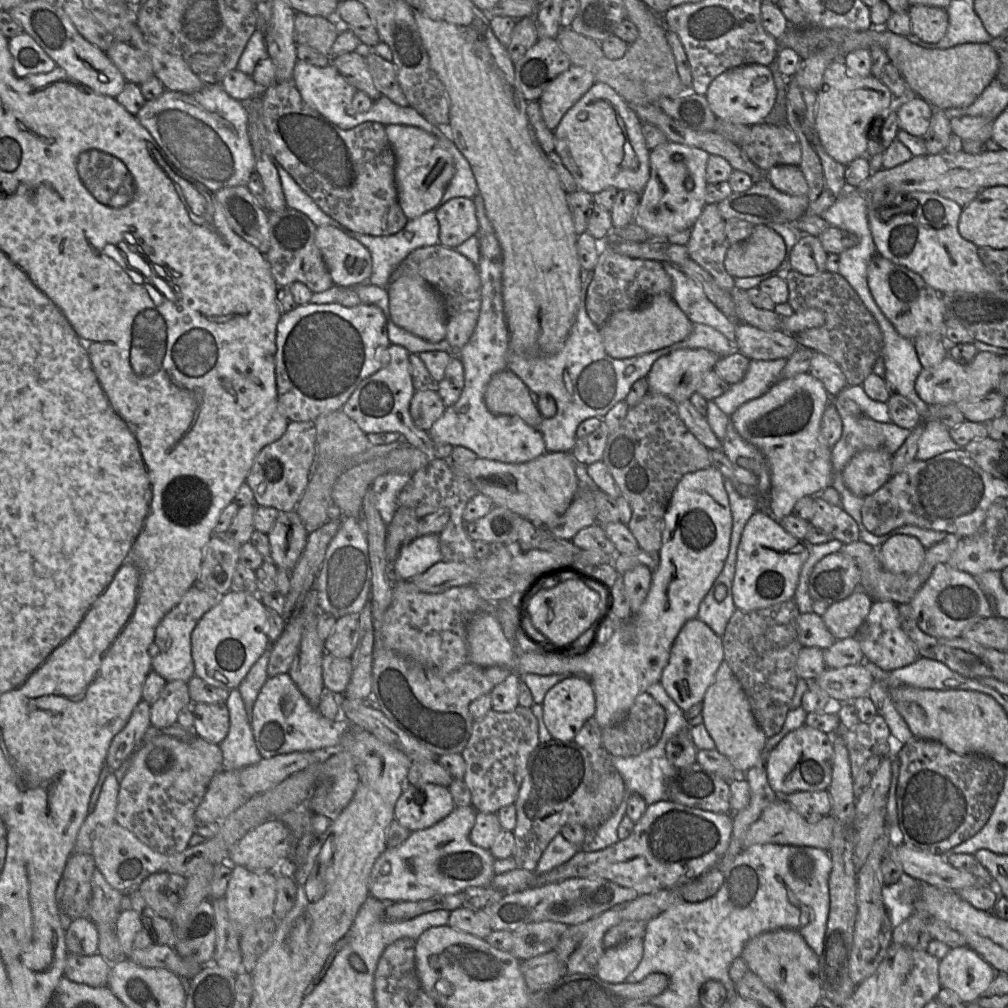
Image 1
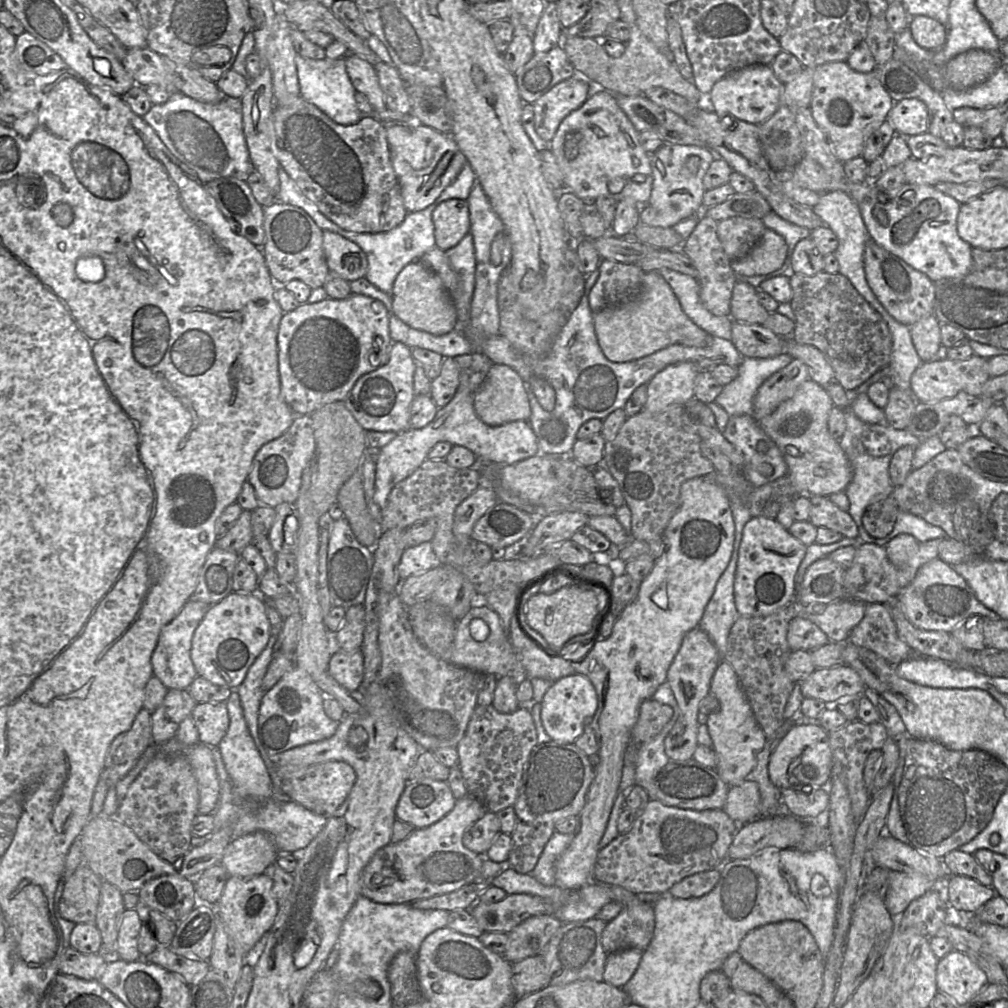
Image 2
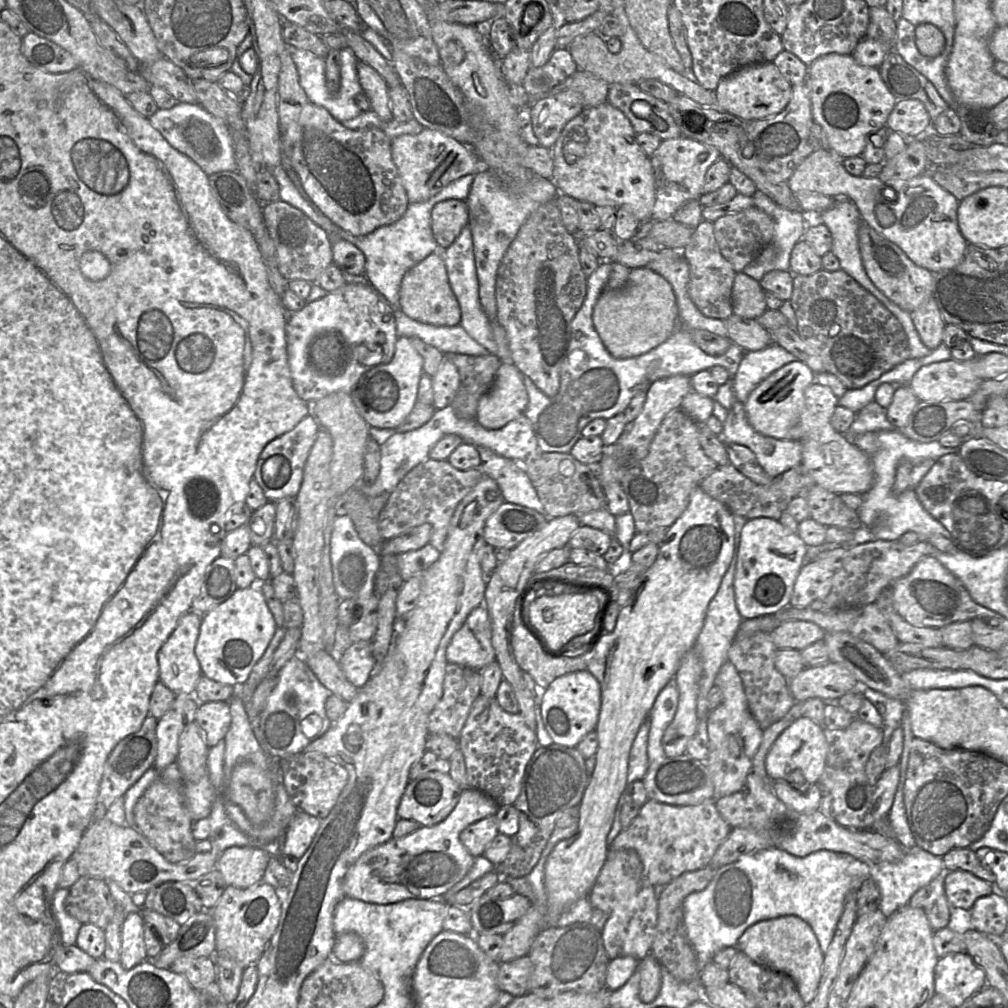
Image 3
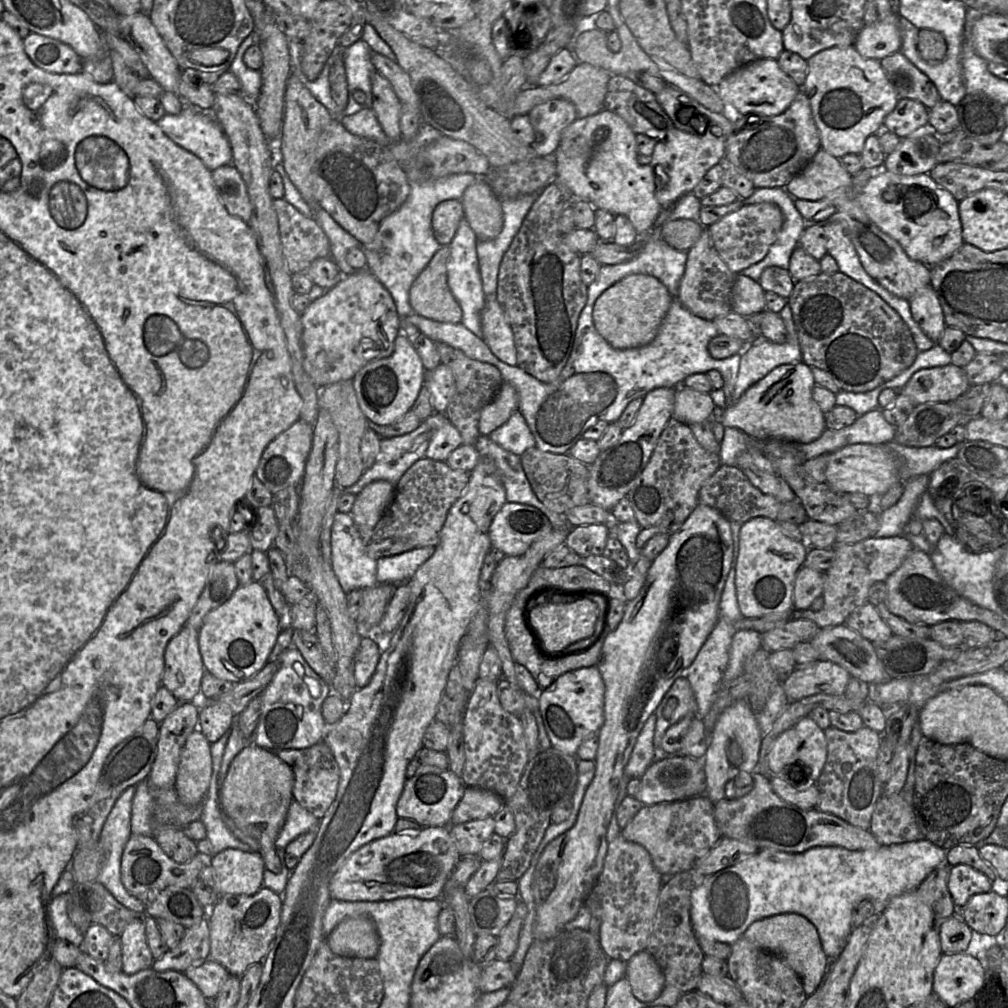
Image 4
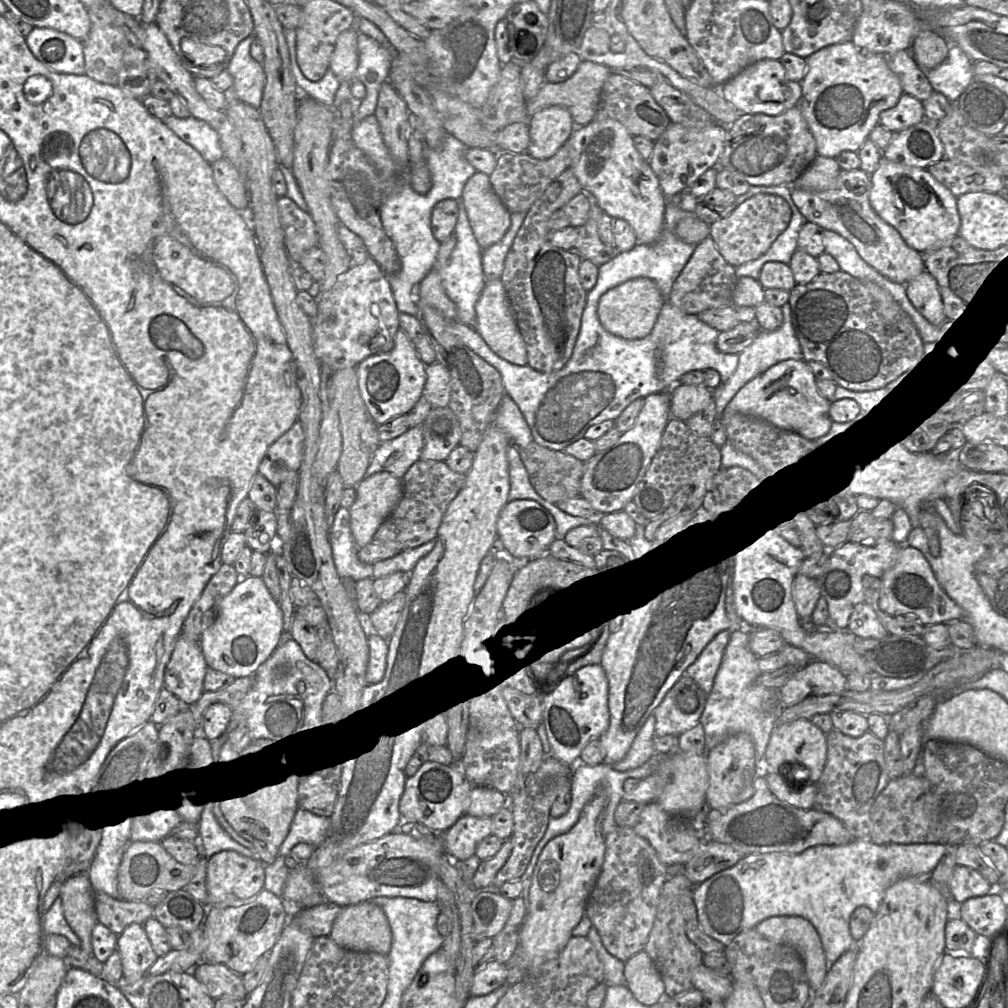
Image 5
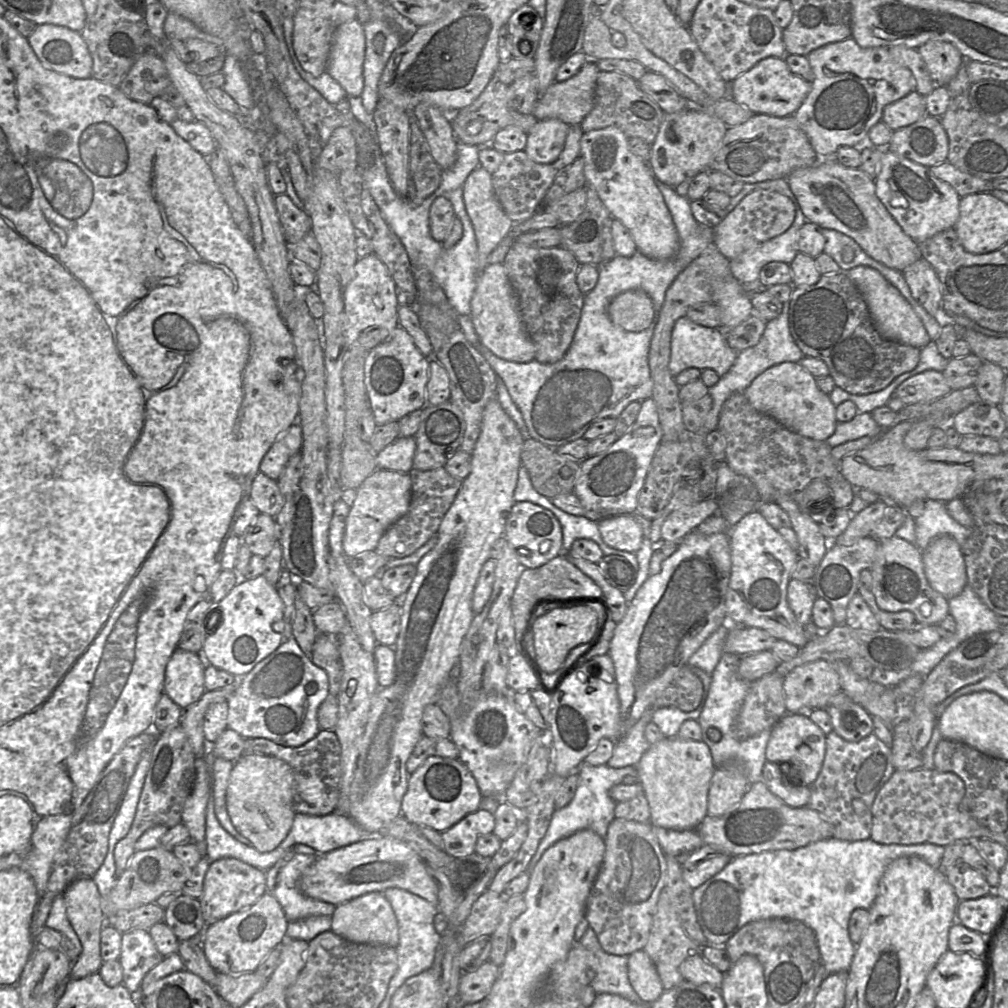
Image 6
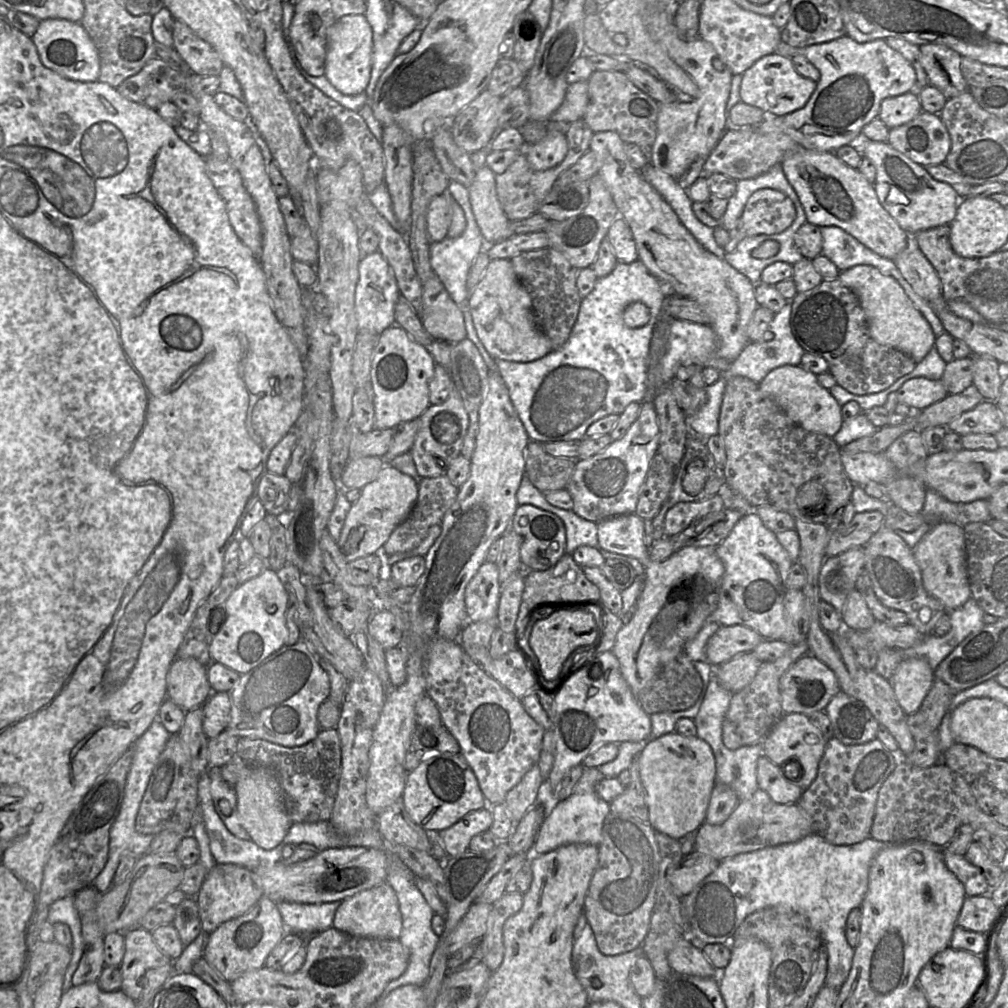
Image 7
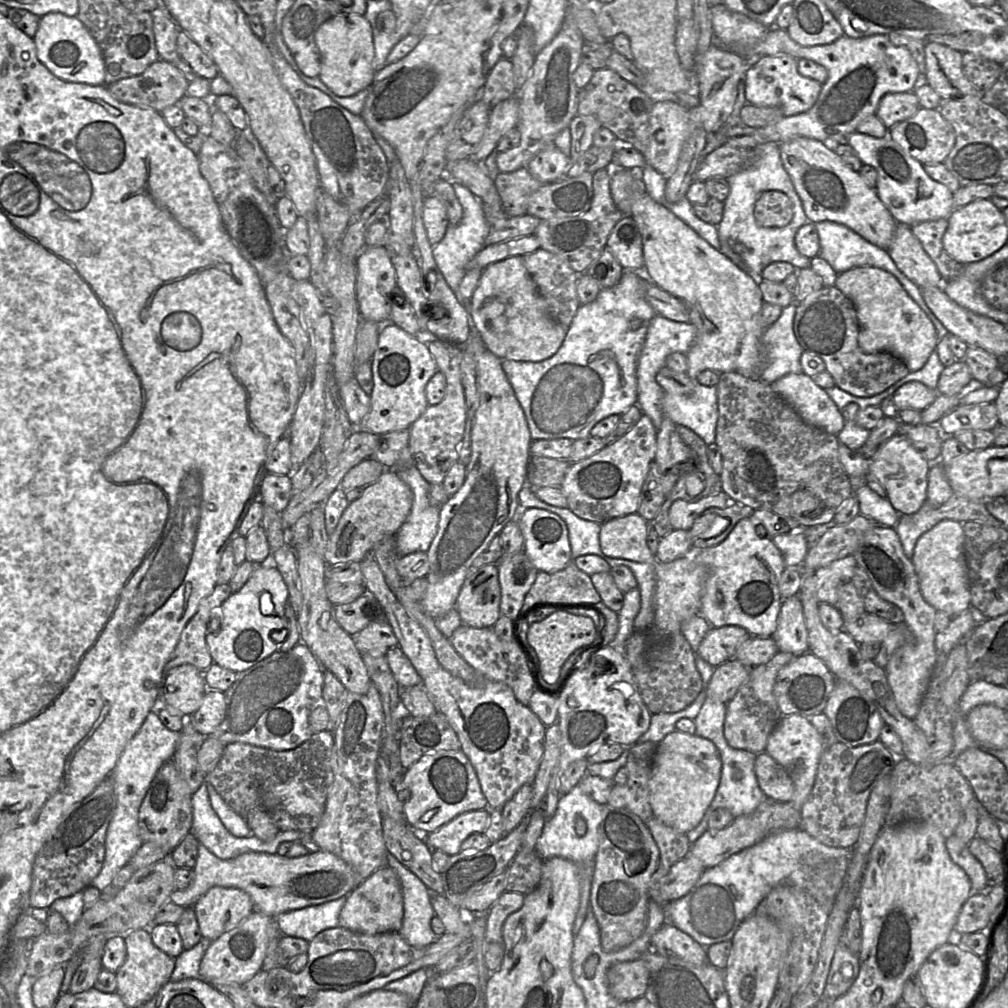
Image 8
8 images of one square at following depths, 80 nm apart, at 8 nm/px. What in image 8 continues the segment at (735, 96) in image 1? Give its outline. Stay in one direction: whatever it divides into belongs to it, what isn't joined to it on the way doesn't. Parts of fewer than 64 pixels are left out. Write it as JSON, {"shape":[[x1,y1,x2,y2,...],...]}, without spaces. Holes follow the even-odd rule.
{"shape":[[787,54,763,55,755,58,744,76,747,103,778,108,786,117,808,111,816,102,821,88,820,82,801,75,797,59]]}

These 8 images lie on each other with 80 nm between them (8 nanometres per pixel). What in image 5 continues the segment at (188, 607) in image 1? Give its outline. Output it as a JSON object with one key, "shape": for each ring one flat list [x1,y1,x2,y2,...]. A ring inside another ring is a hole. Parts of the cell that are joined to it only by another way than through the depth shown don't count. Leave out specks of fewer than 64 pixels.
{"shape":[[179,636,164,672,164,687,171,691,183,707,193,705,204,692,207,663,199,641]]}

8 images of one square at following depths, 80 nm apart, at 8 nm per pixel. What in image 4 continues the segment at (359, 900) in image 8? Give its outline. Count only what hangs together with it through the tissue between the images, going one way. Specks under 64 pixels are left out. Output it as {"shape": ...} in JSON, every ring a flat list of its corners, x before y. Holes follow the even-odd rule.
{"shape":[[359,916,341,921,327,936,330,950,339,956,375,958,379,950,379,937,374,923]]}

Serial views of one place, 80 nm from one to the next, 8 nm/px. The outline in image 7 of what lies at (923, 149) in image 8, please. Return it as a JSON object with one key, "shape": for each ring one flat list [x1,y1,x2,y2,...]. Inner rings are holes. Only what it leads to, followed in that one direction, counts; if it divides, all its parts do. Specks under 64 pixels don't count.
{"shape":[[925,111,908,123,890,129,887,142,923,167,943,164,951,147,950,135,939,114]]}

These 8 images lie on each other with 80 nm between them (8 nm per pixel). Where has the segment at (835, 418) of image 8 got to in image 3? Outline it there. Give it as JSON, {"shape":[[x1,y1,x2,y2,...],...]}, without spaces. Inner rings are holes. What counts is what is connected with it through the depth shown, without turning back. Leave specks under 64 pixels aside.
{"shape":[[795,360,764,379,748,396,744,409,750,425,760,434,779,440,801,441,800,414,805,389,815,382,815,374,803,362]]}

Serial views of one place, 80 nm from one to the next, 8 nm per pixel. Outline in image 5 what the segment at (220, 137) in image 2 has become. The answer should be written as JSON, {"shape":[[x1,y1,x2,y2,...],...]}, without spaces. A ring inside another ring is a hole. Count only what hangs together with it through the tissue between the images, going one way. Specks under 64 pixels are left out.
{"shape":[[172,115,163,122,179,138,197,150,209,164,223,158,219,135,205,121,193,116,178,118]]}

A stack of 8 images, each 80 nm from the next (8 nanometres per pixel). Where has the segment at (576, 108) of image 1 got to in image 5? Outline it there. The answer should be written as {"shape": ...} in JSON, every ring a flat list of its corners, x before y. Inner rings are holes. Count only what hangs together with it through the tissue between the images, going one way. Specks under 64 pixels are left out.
{"shape":[[591,121,576,127,566,141,569,144,570,169,583,191,613,219,625,220,637,236,638,243,652,244,660,236,668,199,649,162,637,152,633,136,618,121]]}

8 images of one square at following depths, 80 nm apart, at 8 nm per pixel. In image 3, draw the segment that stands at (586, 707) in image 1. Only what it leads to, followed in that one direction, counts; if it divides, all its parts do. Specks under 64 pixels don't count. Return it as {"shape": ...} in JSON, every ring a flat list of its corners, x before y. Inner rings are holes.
{"shape":[[587,669,562,675,542,690,541,716,554,743,576,747,585,735,596,729,601,708,601,686]]}

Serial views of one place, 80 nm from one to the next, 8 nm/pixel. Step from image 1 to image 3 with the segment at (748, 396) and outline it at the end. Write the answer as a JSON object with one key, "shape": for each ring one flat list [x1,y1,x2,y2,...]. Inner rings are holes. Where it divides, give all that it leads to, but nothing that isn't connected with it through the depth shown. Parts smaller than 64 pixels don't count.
{"shape":[[774,343,759,351,744,352,742,361,739,364,735,376,728,383,719,386,719,389,713,399,726,410,731,409,735,401,739,401,744,404,749,394,764,379,784,365,795,360,796,357,794,355]]}

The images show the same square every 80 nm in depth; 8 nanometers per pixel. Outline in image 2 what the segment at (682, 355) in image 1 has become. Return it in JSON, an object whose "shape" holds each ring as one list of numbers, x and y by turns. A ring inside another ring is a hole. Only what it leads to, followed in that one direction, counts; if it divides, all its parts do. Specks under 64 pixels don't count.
{"shape":[[691,362,672,364,658,372,647,384,644,410,658,413,671,405,686,405,694,399,699,372]]}

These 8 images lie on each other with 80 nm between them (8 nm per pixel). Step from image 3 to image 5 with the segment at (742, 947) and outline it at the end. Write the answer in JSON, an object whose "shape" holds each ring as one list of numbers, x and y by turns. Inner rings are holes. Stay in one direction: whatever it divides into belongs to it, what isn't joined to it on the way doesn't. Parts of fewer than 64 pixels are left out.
{"shape":[[774,916,757,924,755,930,765,938,793,947,803,960,810,989,817,991,826,978,827,960,815,927,800,916]]}

